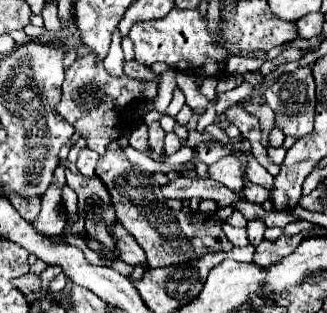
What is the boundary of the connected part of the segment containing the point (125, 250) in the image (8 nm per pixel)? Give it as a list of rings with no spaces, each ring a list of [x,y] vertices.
[[[119,224],[119,226],[109,226],[111,234],[117,238],[117,248],[121,252],[121,258],[127,262],[127,264],[141,264],[145,270],[151,270],[151,266],[147,264],[147,256],[143,252],[143,248],[135,242],[135,238]]]

